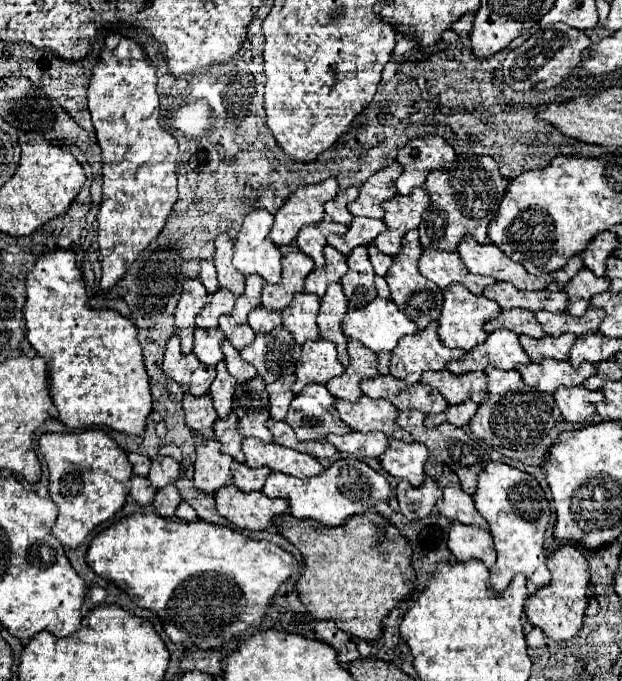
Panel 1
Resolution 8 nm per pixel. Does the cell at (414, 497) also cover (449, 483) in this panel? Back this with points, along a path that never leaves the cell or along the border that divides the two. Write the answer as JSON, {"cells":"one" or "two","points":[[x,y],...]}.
{"cells":"two","points":[[436,479],[436,483],[439,485],[439,488],[442,492],[442,498],[437,502],[436,509]]}

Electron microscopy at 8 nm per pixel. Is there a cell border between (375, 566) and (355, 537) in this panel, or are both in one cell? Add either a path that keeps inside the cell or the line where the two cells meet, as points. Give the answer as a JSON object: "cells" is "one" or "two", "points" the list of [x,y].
{"cells":"one","points":[[364,557]]}

